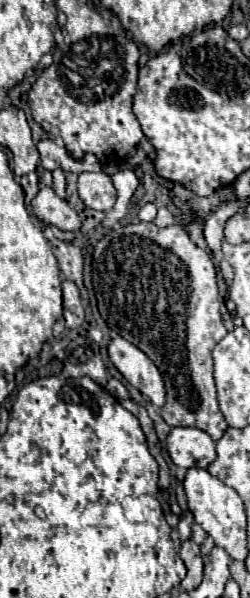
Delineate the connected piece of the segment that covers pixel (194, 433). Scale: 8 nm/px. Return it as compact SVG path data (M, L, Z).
M172 428L168 454L180 468L208 468L216 460L216 444L200 428Z

